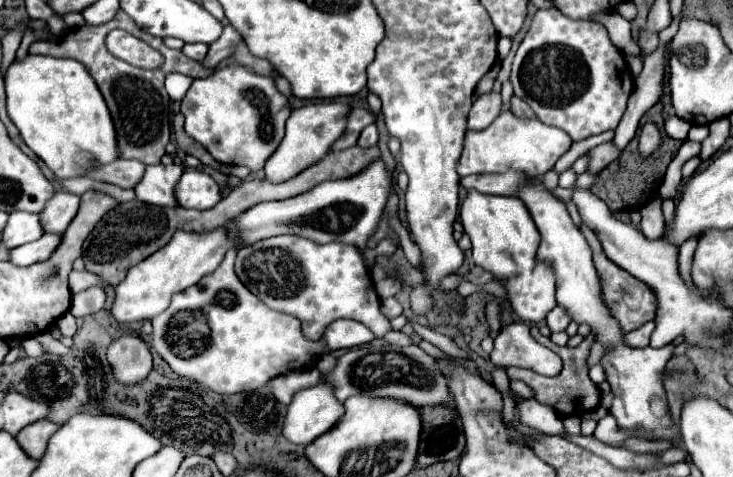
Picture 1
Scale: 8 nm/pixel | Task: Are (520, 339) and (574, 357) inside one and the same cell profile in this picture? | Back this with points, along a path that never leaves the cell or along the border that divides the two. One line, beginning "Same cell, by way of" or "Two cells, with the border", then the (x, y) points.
Two cells, with the border (530, 324), (529, 329), (531, 335), (540, 344), (543, 344), (546, 348), (553, 350), (561, 358), (561, 361), (563, 362), (562, 371)

